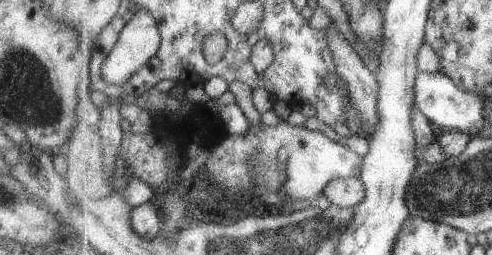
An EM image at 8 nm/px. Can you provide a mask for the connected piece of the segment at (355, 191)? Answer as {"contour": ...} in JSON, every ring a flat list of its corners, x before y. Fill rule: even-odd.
{"contour":[[360,176,332,180,324,191,325,197,334,206,355,207,366,197,367,187]]}

